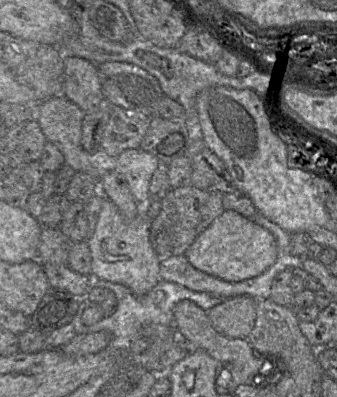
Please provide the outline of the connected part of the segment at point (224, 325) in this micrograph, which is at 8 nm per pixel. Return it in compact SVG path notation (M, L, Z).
M237 295L206 312L218 332L230 338L247 338L255 324L256 300L248 295Z

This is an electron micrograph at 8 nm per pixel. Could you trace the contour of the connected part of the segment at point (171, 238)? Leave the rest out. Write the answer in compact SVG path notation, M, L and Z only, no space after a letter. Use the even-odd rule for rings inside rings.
M194 186L170 189L162 199L159 215L150 221L150 242L160 258L184 255L196 237L224 211L222 193Z

